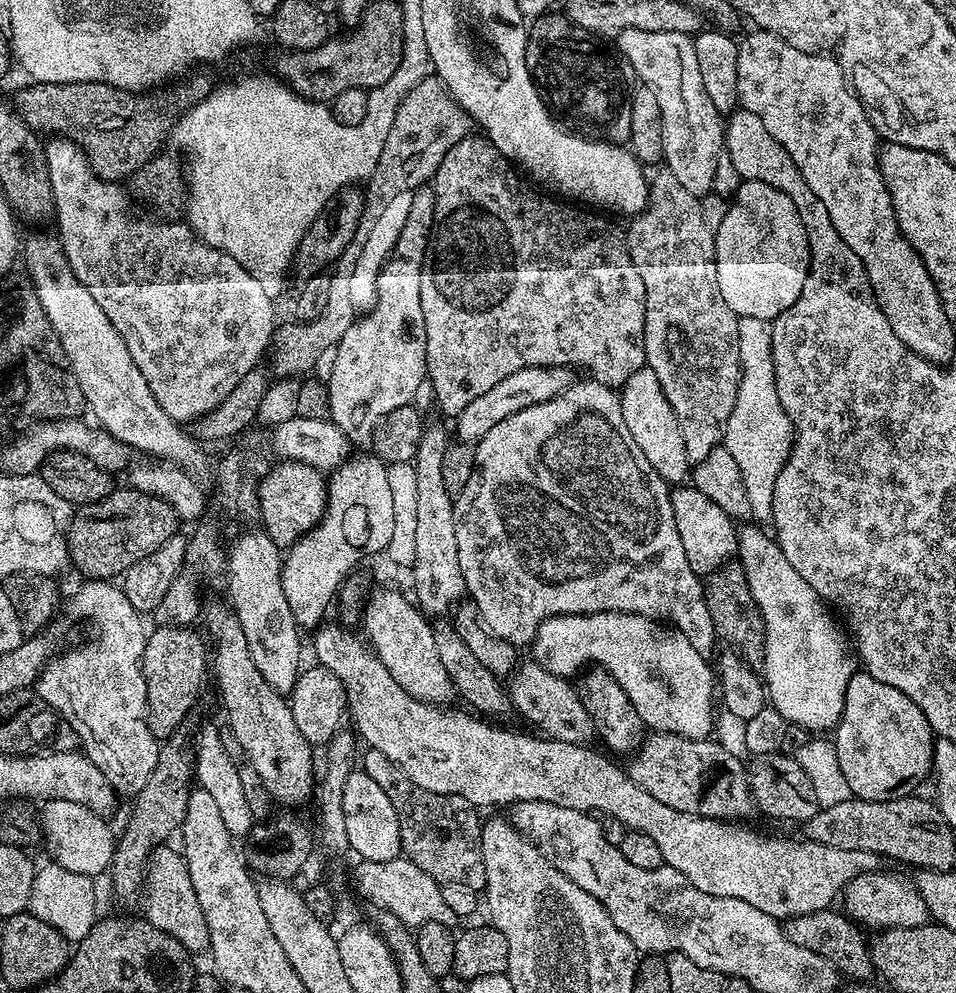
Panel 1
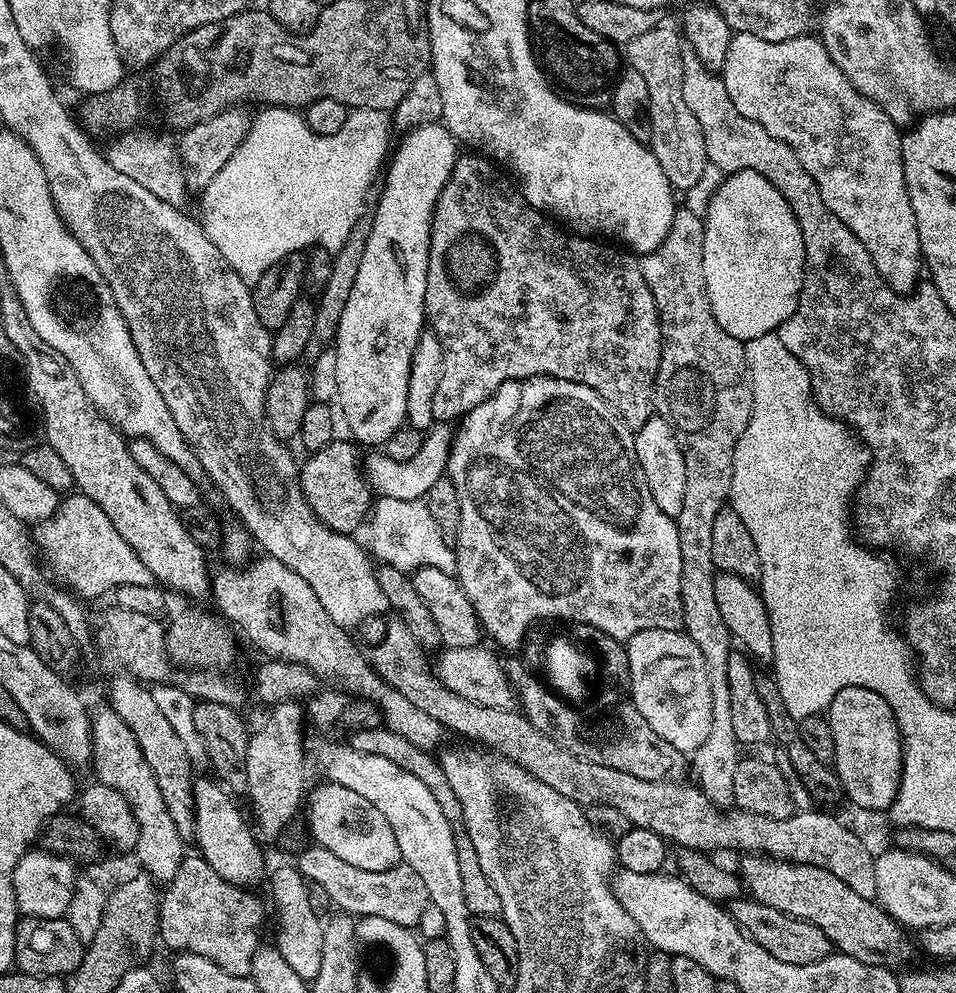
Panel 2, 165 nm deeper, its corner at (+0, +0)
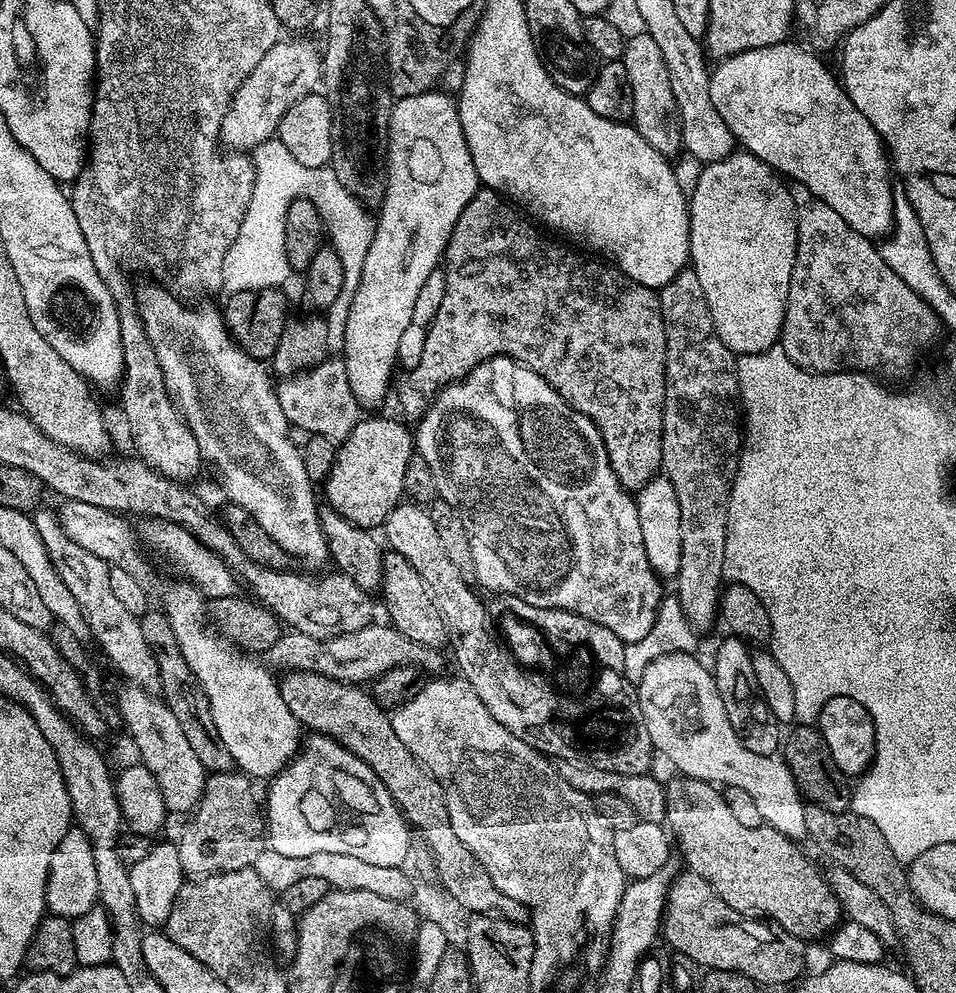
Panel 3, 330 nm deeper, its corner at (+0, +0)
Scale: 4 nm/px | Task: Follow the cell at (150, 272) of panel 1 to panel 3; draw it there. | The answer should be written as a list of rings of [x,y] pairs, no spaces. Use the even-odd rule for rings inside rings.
[[[152,287],[156,288],[144,288],[135,295],[136,310],[154,350],[154,358],[158,358],[158,366],[162,366],[162,378],[166,382],[168,395],[190,426],[203,463],[216,467],[227,499],[248,511],[250,518],[254,518],[254,522],[258,522],[258,526],[262,526],[262,530],[266,530],[266,534],[270,534],[270,538],[274,538],[274,542],[278,542],[278,546],[282,546],[293,561],[301,560],[305,569],[320,570],[312,568],[320,568],[324,563],[327,565],[330,557],[320,525],[320,508],[312,493],[314,481],[306,478],[300,448],[292,441],[293,433],[286,414],[282,414],[269,369],[237,346],[224,325],[224,314],[219,307],[211,308],[204,304],[201,308],[191,308],[188,305],[191,303],[167,288]]]

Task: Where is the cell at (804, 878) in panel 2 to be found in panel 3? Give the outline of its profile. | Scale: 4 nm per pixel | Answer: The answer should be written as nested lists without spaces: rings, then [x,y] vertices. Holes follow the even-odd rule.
[[[675,779],[666,784],[667,831],[674,837],[678,852],[684,855],[687,871],[698,874],[698,878],[706,878],[714,894],[718,894],[730,910],[738,910],[740,916],[748,916],[752,920],[771,922],[783,932],[794,934],[805,942],[811,942],[815,936],[827,937],[841,923],[840,903],[832,892],[831,883],[825,873],[823,876],[796,849],[799,847],[793,841],[767,826],[742,826],[742,822],[734,818],[724,792],[717,785],[707,784],[704,780]]]

